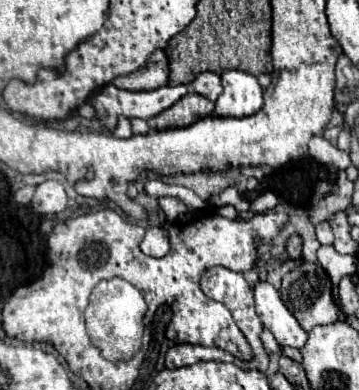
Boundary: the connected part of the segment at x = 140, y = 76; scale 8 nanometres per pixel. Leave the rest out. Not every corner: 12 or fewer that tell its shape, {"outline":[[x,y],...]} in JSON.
{"outline":[[162,49],[130,75],[112,81],[128,91],[152,91],[168,83]]}

